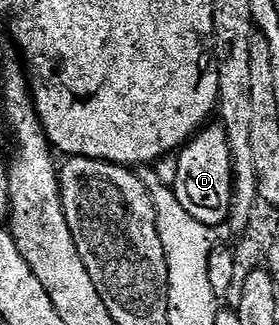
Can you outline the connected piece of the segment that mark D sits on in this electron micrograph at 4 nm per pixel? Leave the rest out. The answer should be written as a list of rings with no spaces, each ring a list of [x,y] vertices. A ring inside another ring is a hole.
[[[205,125],[196,131],[183,146],[179,147],[176,158],[176,186],[174,193],[178,204],[186,208],[194,220],[203,226],[215,228],[219,222],[227,223],[232,208],[232,153],[223,125]]]

